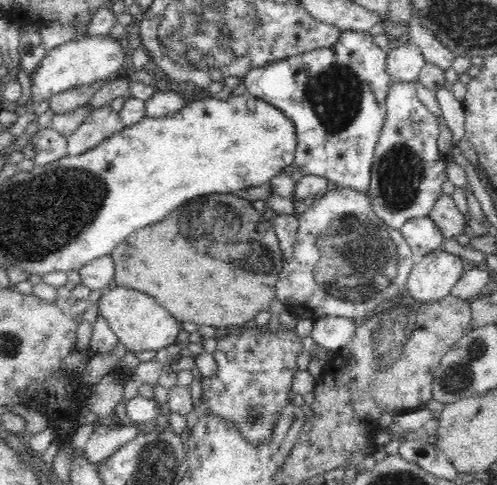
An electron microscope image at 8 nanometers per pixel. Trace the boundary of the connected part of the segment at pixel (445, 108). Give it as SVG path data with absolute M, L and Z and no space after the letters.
M442 87L438 88L436 93L438 103L440 104L440 110L442 110L442 117L453 135L453 160L459 164L464 164L465 158L457 149L460 140L465 138L466 116L463 102L460 102L460 100L454 96L452 89L448 90L448 88Z

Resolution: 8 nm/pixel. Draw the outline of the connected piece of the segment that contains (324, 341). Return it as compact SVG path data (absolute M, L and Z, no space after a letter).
M326 316L313 323L311 335L318 347L334 353L352 342L356 325L348 318Z

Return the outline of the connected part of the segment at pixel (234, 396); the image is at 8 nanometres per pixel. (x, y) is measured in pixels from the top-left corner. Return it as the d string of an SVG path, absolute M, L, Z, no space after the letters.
M254 323L230 329L226 336L218 340L213 354L218 361L218 376L201 378L203 404L206 405L208 412L218 413L226 419L236 421L236 425L240 427L242 435L248 441L254 443L269 441L281 410L290 403L289 396L293 392L293 378L295 372L298 371L296 359L303 350L302 339L296 335L294 329L288 329L282 323L273 330L266 330Z

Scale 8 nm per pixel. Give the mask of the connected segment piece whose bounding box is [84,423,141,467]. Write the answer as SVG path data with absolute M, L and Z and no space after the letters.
M135 424L102 425L94 428L89 440L86 442L84 456L90 463L104 464L118 448L140 434L140 429Z

